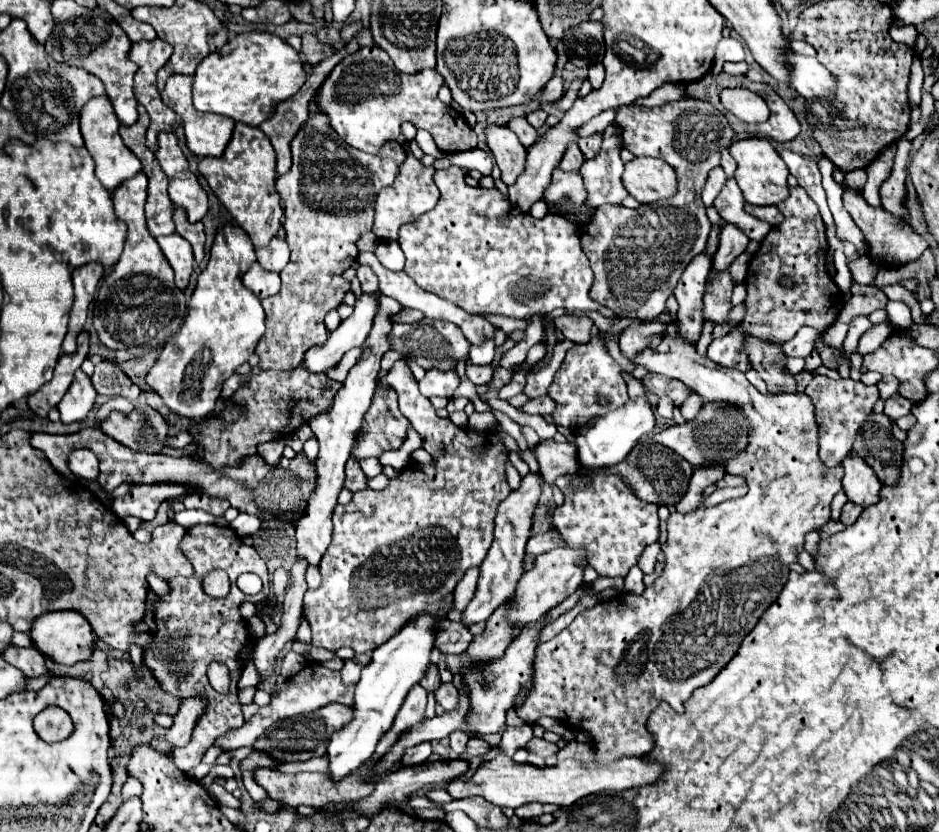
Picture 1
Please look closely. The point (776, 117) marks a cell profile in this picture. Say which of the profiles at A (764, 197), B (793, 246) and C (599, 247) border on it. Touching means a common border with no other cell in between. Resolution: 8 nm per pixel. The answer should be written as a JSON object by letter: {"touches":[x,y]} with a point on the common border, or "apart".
{"A":{"touches":[757,137]},"B":"apart","C":{"touches":[731,128]}}

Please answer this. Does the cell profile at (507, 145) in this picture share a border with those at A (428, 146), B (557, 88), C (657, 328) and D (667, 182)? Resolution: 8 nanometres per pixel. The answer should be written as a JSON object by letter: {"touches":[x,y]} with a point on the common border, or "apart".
{"A":"apart","B":"apart","C":"apart","D":"apart"}

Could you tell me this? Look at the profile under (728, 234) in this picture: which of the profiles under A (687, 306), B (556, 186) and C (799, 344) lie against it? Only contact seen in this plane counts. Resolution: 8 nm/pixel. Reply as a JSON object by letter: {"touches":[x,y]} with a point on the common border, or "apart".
{"A":{"touches":[710,268]},"B":"apart","C":"apart"}

